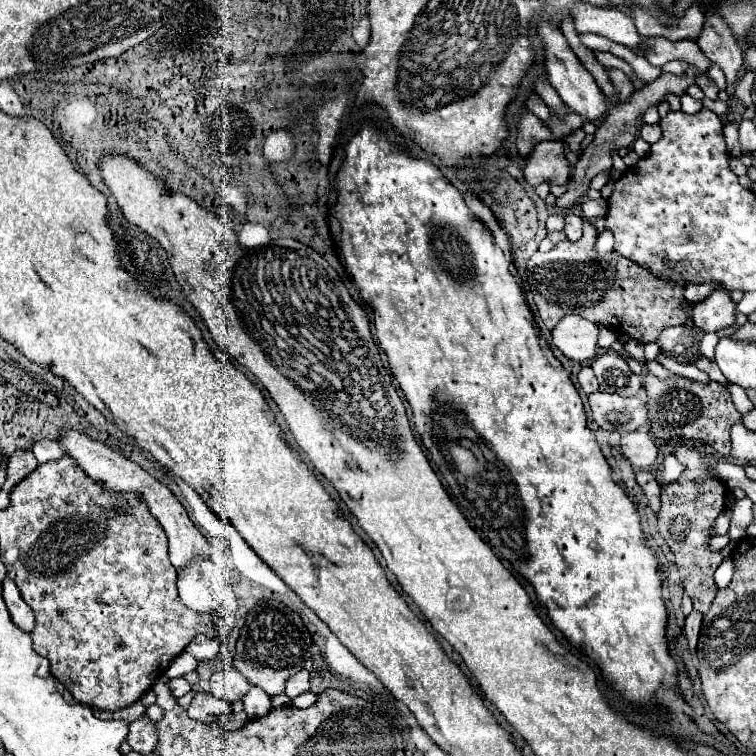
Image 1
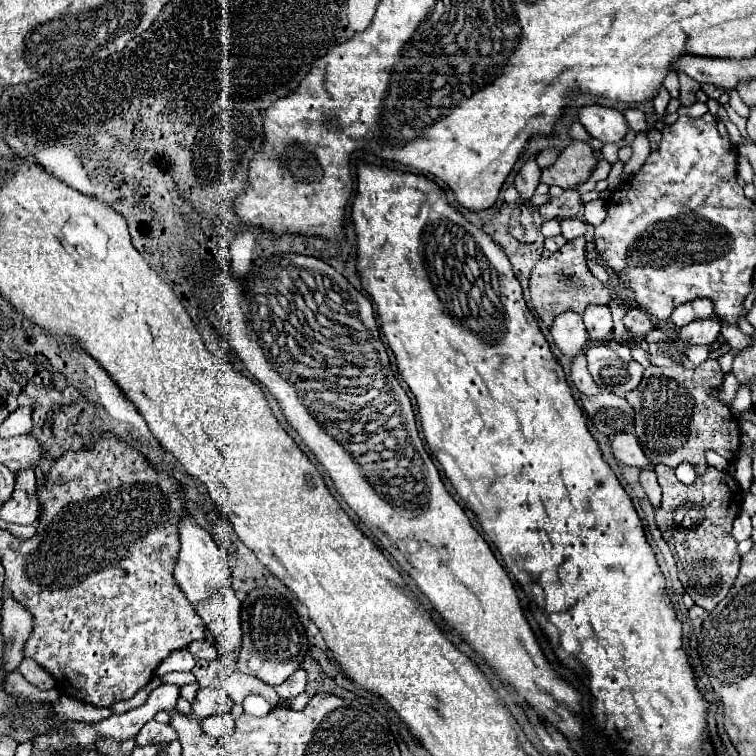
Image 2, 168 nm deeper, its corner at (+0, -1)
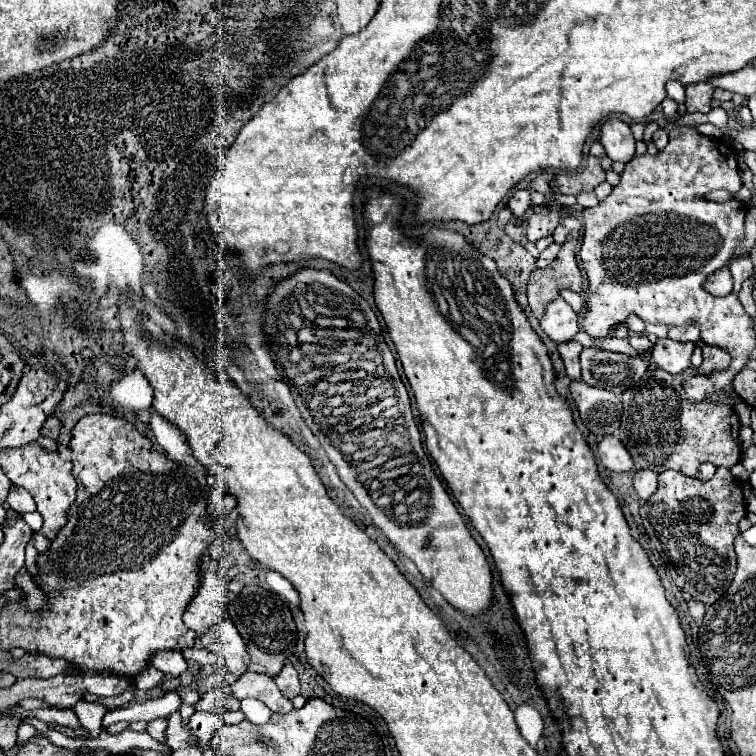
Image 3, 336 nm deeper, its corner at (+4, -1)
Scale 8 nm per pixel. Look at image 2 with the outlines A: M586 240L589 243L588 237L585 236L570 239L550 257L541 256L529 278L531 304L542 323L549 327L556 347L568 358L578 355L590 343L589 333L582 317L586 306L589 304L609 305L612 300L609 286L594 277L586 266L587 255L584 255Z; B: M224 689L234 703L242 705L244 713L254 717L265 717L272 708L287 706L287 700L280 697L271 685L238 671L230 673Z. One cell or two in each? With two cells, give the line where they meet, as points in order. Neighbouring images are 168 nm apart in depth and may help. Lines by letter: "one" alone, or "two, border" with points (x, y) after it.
A: two, border (581, 314), (574, 310), (564, 310), (553, 319), (549, 328)
B: two, border (241, 704), (250, 694), (258, 694), (273, 707)

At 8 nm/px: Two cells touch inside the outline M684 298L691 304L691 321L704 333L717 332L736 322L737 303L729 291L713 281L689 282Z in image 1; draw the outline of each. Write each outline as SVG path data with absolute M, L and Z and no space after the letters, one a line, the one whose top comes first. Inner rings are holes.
M713 281L689 282L685 285L684 298L691 305L697 304L697 302L702 302L708 298L715 288L717 285Z
M717 285L710 296L691 305L691 321L704 333L717 332L736 322L737 303L731 293Z

